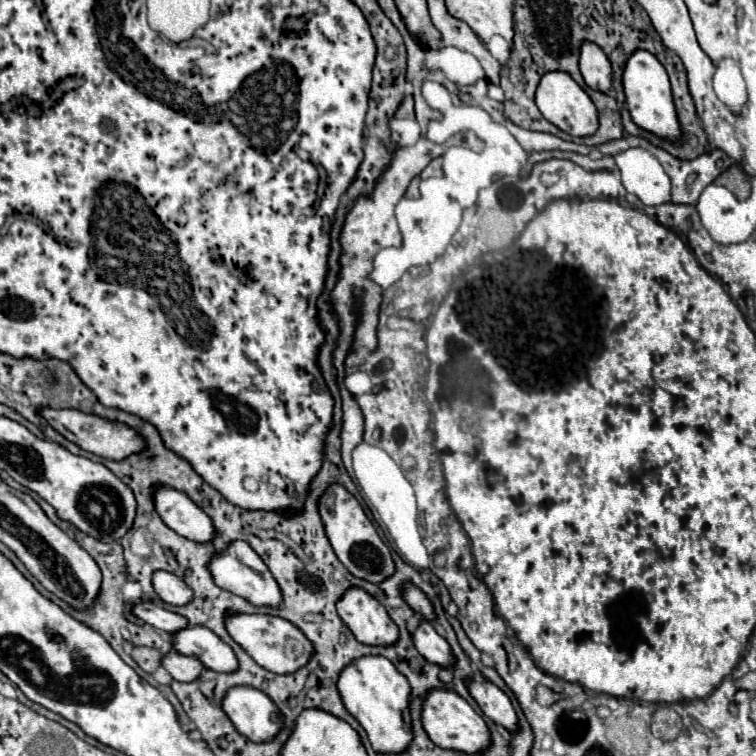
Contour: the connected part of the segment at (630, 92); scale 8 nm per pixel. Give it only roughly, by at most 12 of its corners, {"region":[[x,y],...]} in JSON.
{"region":[[652,53],[624,67],[632,121],[680,141],[668,73]]}

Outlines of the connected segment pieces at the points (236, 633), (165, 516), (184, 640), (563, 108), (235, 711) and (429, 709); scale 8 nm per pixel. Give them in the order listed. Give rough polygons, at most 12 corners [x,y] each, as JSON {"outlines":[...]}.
{"outlines":[[[228,615],[230,637],[264,669],[304,667],[312,643],[274,615]],[[158,487],[162,521],[196,543],[216,539],[212,519],[188,495]],[[206,627],[172,639],[182,655],[220,673],[236,671],[236,655]],[[564,71],[542,77],[536,105],[572,137],[598,129],[592,99]],[[246,685],[222,707],[238,733],[272,741],[284,727],[276,703]],[[432,689],[422,723],[442,749],[482,753],[486,721],[456,691]]]}

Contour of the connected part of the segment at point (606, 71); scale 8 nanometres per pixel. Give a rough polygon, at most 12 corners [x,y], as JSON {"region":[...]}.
{"region":[[584,41],[580,71],[586,85],[608,93],[612,65],[606,53]]}

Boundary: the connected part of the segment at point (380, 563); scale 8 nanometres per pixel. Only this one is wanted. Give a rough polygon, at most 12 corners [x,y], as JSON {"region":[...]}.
{"region":[[342,485],[320,499],[326,535],[358,579],[396,571],[388,545]]}

